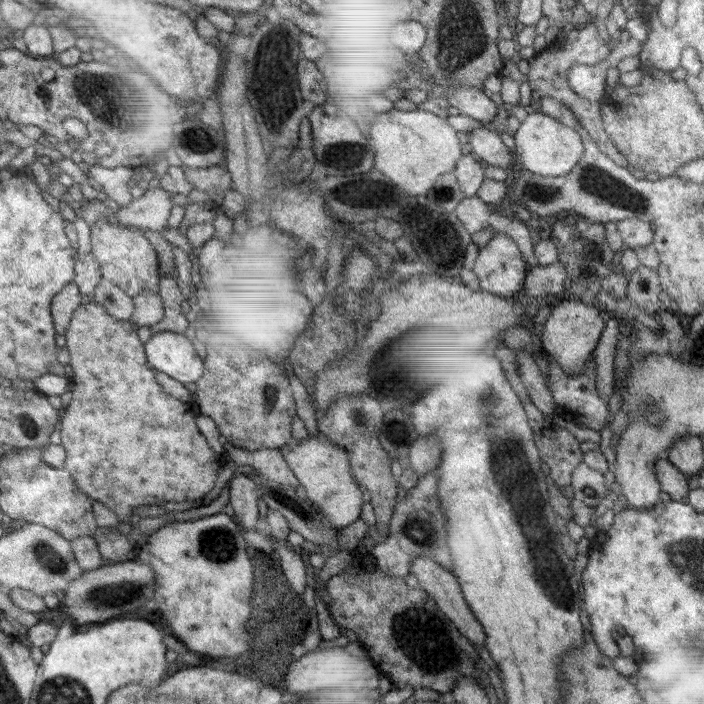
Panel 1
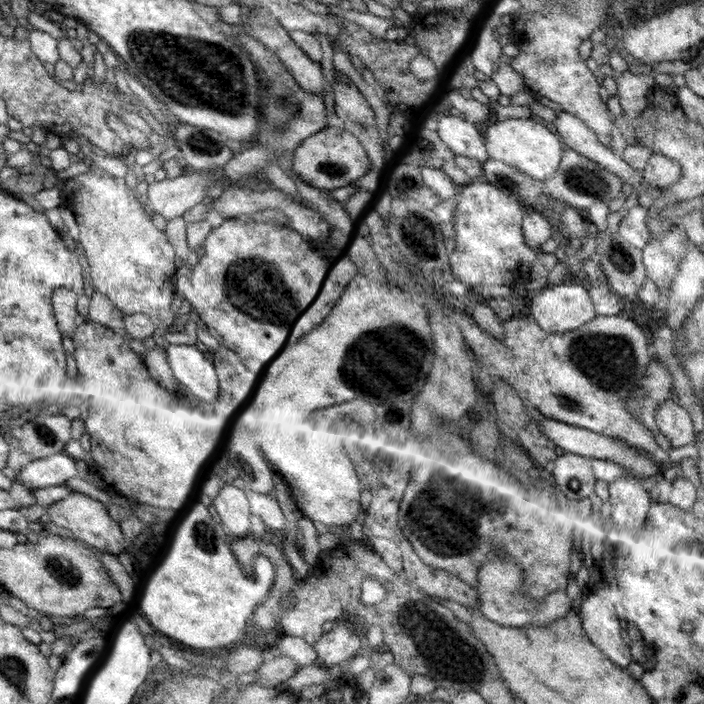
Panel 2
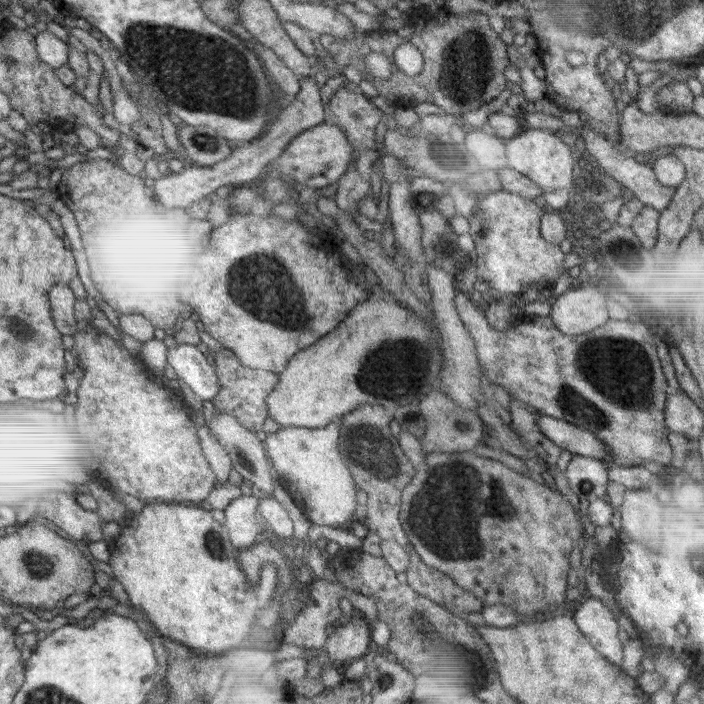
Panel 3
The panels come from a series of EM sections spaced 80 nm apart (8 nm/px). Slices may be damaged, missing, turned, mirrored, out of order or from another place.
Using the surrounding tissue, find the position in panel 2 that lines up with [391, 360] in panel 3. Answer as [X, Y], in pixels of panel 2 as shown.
[376, 354]

